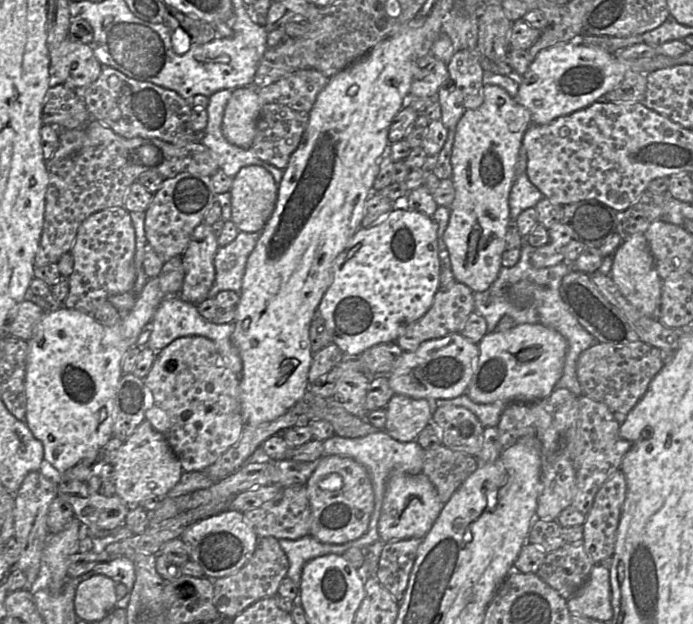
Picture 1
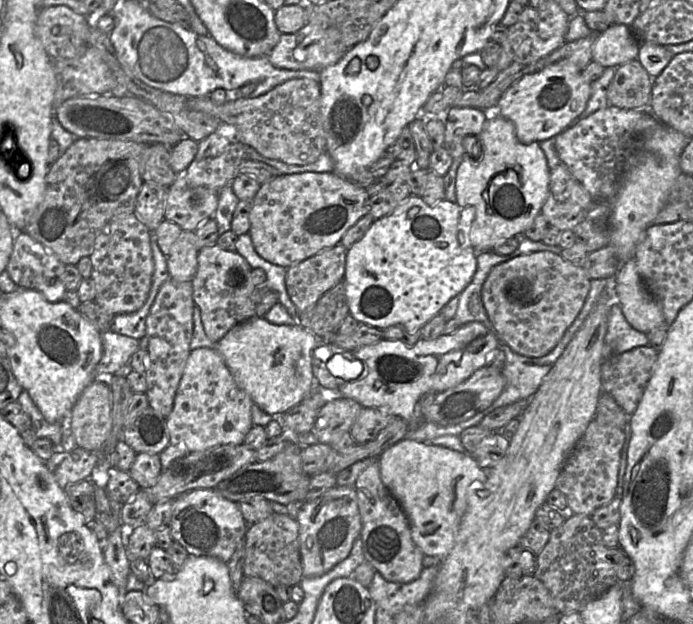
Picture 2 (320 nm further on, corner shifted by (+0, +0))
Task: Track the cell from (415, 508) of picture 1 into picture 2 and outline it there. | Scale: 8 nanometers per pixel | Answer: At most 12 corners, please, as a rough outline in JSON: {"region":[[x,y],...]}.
{"region":[[406,438],[377,459],[424,555],[447,556],[486,471]]}

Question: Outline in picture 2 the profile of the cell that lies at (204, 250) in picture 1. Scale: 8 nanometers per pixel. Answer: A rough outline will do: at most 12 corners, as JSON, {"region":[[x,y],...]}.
{"region":[[216,244],[198,251],[193,300],[217,343],[256,316],[252,267]]}

